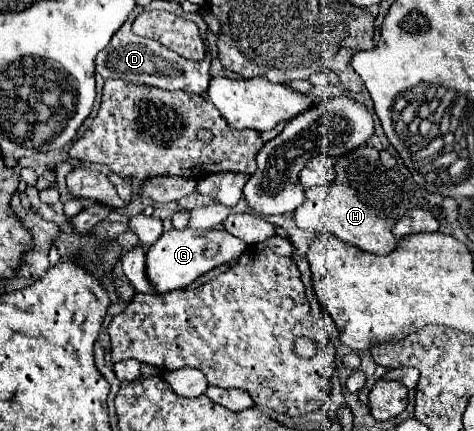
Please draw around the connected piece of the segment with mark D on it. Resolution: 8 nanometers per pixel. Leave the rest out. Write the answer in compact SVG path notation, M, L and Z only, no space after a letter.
M129 17L121 25L121 29L111 37L111 43L103 51L99 51L99 55L95 59L95 71L103 79L123 79L123 81L129 81L129 83L159 87L159 89L165 89L165 91L183 89L183 91L195 93L195 95L201 95L201 93L207 91L209 77L211 77L210 56L206 56L201 61L185 59L185 57L177 55L175 51L171 51L167 47L161 47L153 39L143 39L143 37L135 35L131 31L131 23L133 23L133 17Z

